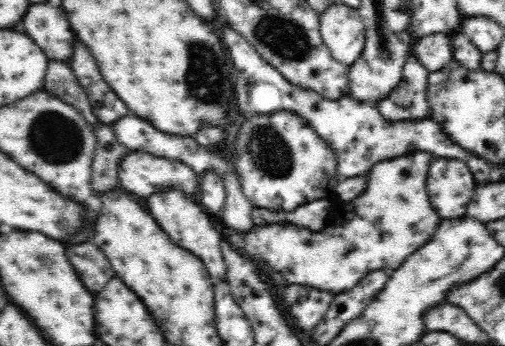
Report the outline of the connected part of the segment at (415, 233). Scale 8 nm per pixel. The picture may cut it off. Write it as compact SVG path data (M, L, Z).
M417 151L377 163L366 174L365 192L342 205L348 214L346 224L331 226L327 223L322 231L315 232L295 224L253 225L246 233L225 226L223 232L239 248L239 252L245 252L248 259L251 258L255 263L264 262L280 272L287 285L309 285L335 294L351 290L371 271L399 268L407 257L417 252L421 246L425 246L424 244L434 236L441 219L431 205L426 188L428 166L434 159L434 155Z

